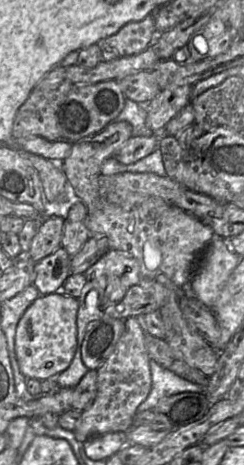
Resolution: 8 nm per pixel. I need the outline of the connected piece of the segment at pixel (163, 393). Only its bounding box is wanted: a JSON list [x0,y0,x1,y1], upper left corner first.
[137,360,206,413]

